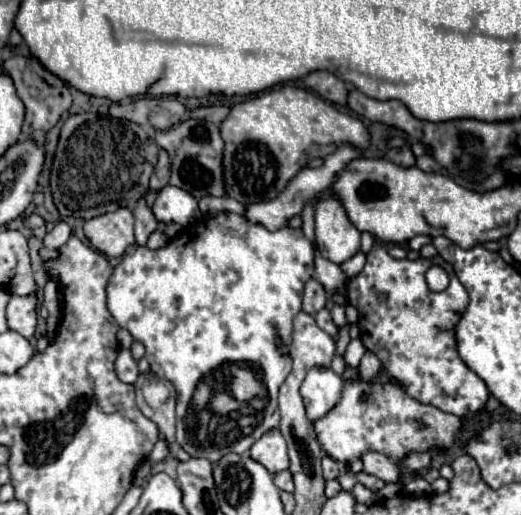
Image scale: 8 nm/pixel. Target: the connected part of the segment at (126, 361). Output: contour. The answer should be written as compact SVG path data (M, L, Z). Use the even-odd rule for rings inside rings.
M119 349L119 355L115 359L115 373L123 383L135 383L139 371L137 361L131 357L129 349Z

